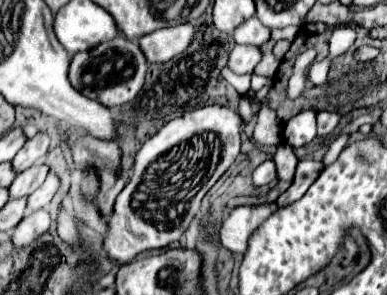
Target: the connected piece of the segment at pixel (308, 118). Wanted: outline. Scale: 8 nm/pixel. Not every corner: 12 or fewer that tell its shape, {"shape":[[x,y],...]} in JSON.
{"shape":[[299,112],[283,126],[293,148],[309,144],[315,132],[315,112]]}

